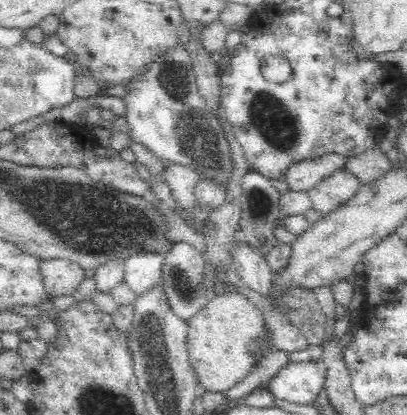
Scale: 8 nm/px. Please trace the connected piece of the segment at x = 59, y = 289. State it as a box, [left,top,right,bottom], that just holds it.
[40,259,86,297]

